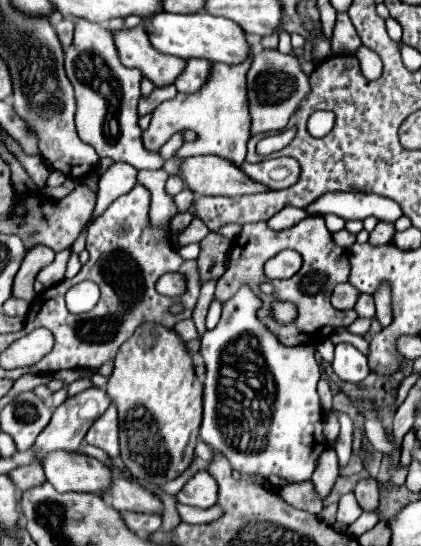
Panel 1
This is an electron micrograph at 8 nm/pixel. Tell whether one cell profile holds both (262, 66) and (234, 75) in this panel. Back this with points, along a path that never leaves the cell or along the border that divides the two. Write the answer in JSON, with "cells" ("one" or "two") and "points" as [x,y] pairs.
{"cells":"two","points":[[250,135],[251,117],[249,110],[247,74],[249,68],[251,67],[254,54]]}

